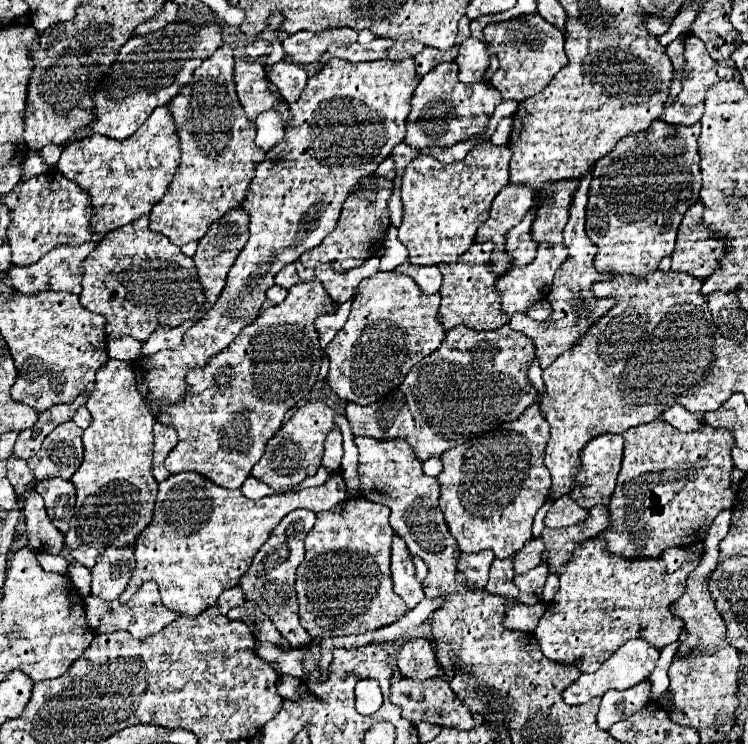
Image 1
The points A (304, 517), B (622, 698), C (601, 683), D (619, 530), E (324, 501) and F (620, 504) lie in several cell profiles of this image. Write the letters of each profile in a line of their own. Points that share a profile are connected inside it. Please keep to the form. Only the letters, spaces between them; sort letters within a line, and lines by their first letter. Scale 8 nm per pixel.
A
B
C
D F
E

